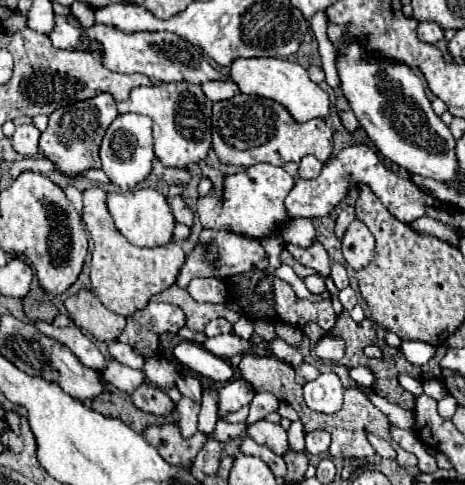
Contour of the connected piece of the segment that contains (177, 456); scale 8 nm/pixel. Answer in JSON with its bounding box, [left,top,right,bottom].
[143,423,207,467]

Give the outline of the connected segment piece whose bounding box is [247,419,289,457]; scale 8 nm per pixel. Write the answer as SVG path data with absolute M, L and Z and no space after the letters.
M261 419L247 429L247 435L259 445L267 445L273 453L277 453L281 457L285 455L285 449L289 449L287 433L279 423L267 423Z

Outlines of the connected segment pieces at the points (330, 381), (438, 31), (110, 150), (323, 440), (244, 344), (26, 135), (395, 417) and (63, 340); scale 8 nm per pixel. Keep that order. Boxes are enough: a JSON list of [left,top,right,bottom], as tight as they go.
[[303,371,343,415],[417,21,443,43],[101,113,155,191],[307,429,331,455],[203,333,273,359],[11,125,39,157],[361,387,415,429],[35,321,107,371]]

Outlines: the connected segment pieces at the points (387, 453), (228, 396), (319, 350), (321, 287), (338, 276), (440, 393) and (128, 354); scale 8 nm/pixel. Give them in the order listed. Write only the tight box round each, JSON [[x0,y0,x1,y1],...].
[[369,435,395,459],[217,379,253,419],[315,334,345,361],[303,275,325,293],[331,263,349,289],[423,379,447,401],[109,341,145,369]]

